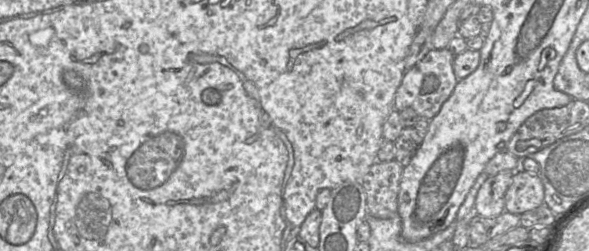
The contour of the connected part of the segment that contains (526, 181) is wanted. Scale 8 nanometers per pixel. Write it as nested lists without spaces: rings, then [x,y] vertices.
[[[523,169],[513,172],[512,182],[505,194],[505,211],[521,215],[544,203],[544,185],[539,174]]]

